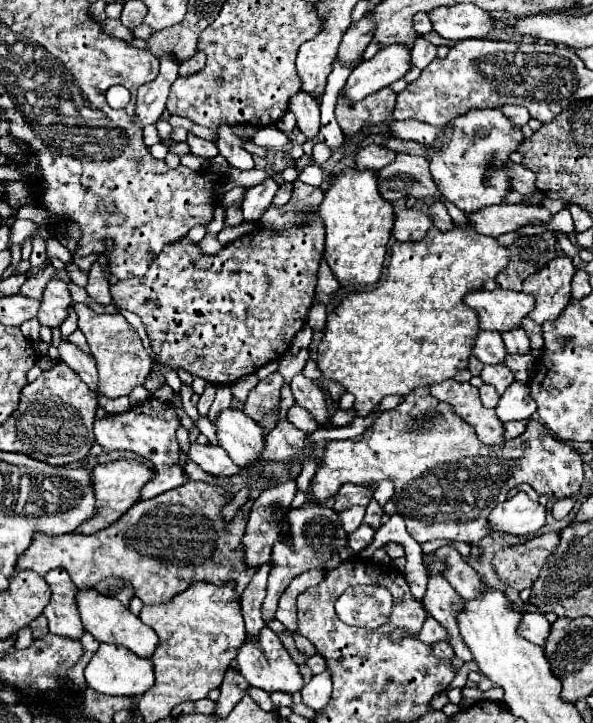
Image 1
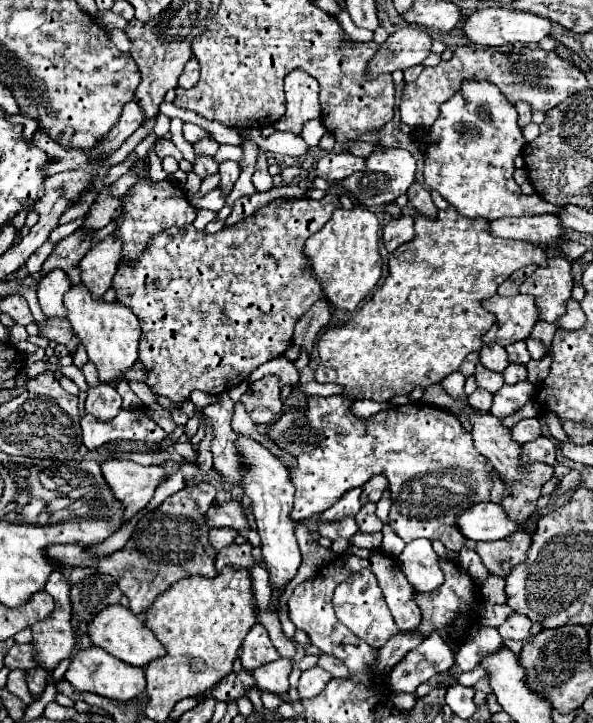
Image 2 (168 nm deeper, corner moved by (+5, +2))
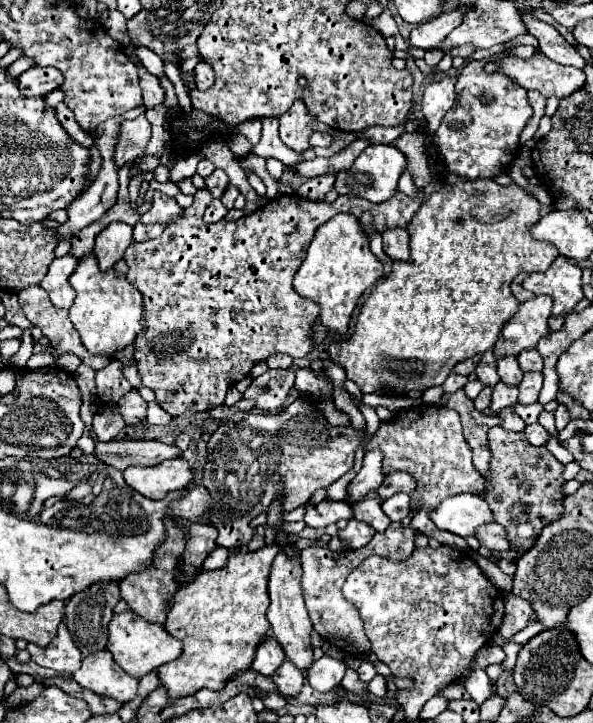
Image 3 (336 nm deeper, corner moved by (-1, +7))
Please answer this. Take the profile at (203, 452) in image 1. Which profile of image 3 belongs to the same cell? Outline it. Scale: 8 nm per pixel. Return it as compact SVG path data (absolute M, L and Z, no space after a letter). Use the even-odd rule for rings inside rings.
M131 440L131 442L99 442L93 452L101 462L125 470L127 466L155 466L163 460L179 458L183 452L177 446L159 440Z

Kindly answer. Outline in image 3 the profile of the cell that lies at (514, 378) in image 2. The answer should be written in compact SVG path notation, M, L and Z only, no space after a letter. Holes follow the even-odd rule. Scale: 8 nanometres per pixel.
M525 372L523 380L519 384L519 404L537 402L541 384L543 384L543 374L541 372Z

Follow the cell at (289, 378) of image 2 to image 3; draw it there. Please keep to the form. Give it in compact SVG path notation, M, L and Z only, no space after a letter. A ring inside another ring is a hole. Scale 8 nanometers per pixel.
M275 354L267 360L269 368L291 368L293 366L293 358L289 354Z

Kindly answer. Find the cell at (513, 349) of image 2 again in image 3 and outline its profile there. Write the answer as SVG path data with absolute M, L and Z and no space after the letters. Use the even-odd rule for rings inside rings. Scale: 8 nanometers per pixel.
M523 350L523 354L519 354L517 360L519 360L519 366L523 372L525 370L539 370L541 372L541 368L543 368L543 360L537 350Z

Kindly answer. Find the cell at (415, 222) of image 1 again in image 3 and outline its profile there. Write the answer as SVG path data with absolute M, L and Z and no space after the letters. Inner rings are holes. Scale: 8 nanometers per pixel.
M391 228L383 232L383 250L393 260L407 260L409 256L409 232L403 228Z

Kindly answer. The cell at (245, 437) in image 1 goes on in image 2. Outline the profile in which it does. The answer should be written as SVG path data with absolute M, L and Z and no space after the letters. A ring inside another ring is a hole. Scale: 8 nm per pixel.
M239 435L237 449L241 451L247 467L245 467L245 495L251 499L251 509L257 521L257 533L261 537L261 549L263 549L263 561L269 571L269 585L271 589L283 591L285 585L297 575L297 569L301 565L301 553L295 539L295 523L289 519L289 513L293 509L293 495L295 487L291 483L287 467L269 453L263 445L253 441L251 437Z

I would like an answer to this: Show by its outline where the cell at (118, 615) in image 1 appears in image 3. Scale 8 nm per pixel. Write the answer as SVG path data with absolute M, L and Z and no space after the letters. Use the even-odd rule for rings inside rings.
M127 610L121 614L113 614L111 626L109 626L107 650L113 654L115 662L123 670L127 670L127 674L131 674L135 678L143 678L145 674L153 672L157 666L179 658L181 642L175 640L163 626L155 626L153 622L147 622L147 620L139 618L137 614L131 614Z

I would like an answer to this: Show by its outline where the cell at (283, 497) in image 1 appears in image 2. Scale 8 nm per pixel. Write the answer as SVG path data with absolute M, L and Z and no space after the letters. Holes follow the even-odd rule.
M232 543L215 555L215 569L217 571L221 571L225 566L241 569L241 565L247 565L247 569L251 569L254 563L254 559L251 557L251 543L241 545ZM245 549L247 549L247 555L245 555ZM245 557L247 557L247 561L245 561Z

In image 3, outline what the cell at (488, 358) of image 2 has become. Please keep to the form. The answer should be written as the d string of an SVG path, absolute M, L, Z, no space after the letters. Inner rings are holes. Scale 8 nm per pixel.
M499 358L497 372L505 384L513 384L513 386L519 386L519 382L523 378L523 370L519 370L517 358L503 358L503 360Z

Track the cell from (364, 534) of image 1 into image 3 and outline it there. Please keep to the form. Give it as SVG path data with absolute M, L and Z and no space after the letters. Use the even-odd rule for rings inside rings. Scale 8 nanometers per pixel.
M323 500L321 504L307 508L303 522L313 528L327 528L339 520L353 520L353 510L347 502L331 502Z

